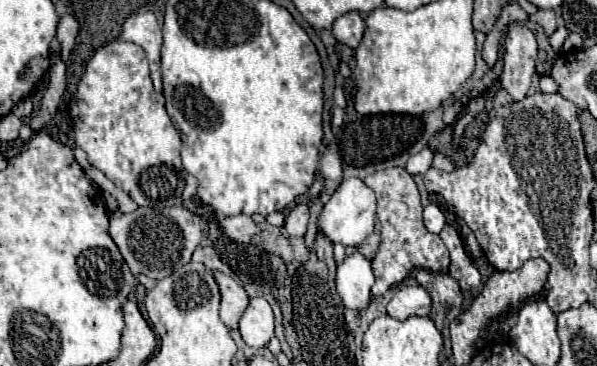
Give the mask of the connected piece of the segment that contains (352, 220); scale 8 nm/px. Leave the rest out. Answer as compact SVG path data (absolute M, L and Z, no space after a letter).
M348 178L324 204L316 224L318 224L318 232L322 232L330 242L340 242L344 246L356 246L364 242L366 236L372 234L374 214L376 214L376 196L372 194L372 190L360 178Z

